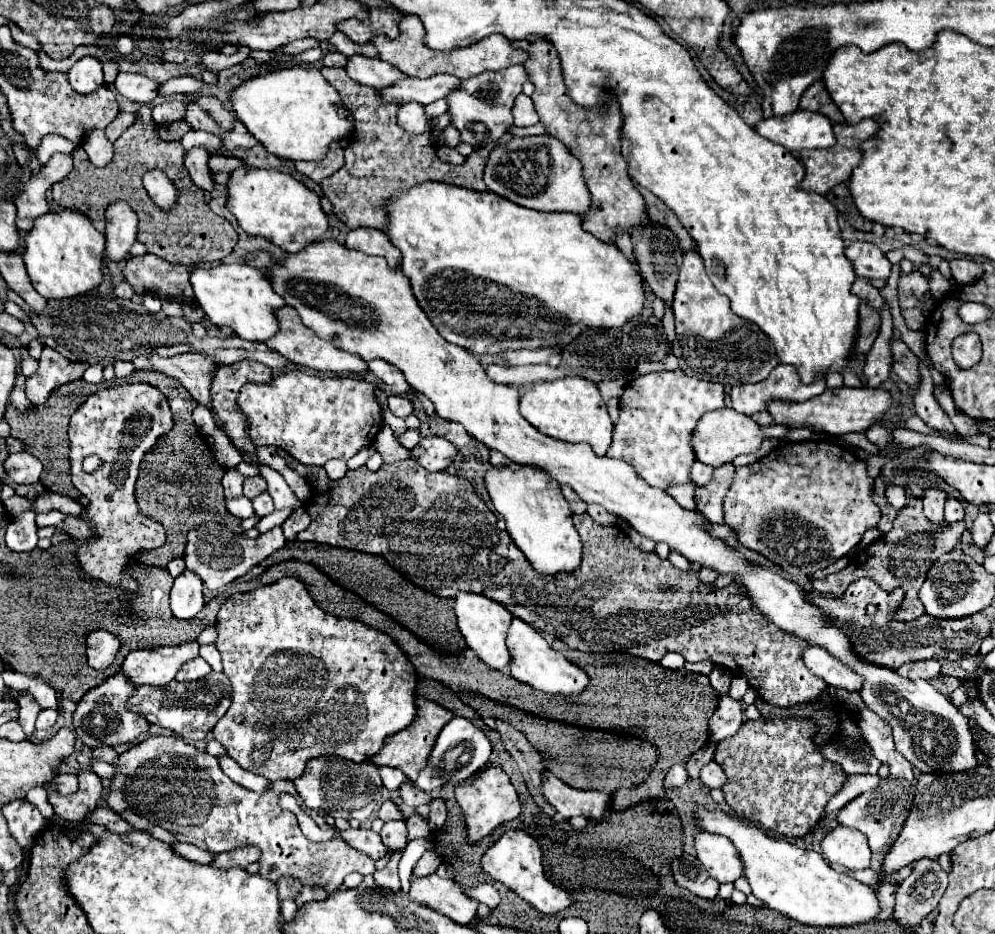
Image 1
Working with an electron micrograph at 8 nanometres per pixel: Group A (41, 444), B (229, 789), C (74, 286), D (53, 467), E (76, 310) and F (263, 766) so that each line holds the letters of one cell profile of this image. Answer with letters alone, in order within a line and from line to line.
A D
B
C
E
F

